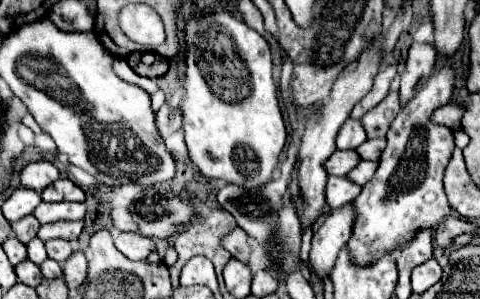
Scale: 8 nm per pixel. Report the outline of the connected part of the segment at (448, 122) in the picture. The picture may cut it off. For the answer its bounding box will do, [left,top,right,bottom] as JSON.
[431,104,463,132]

